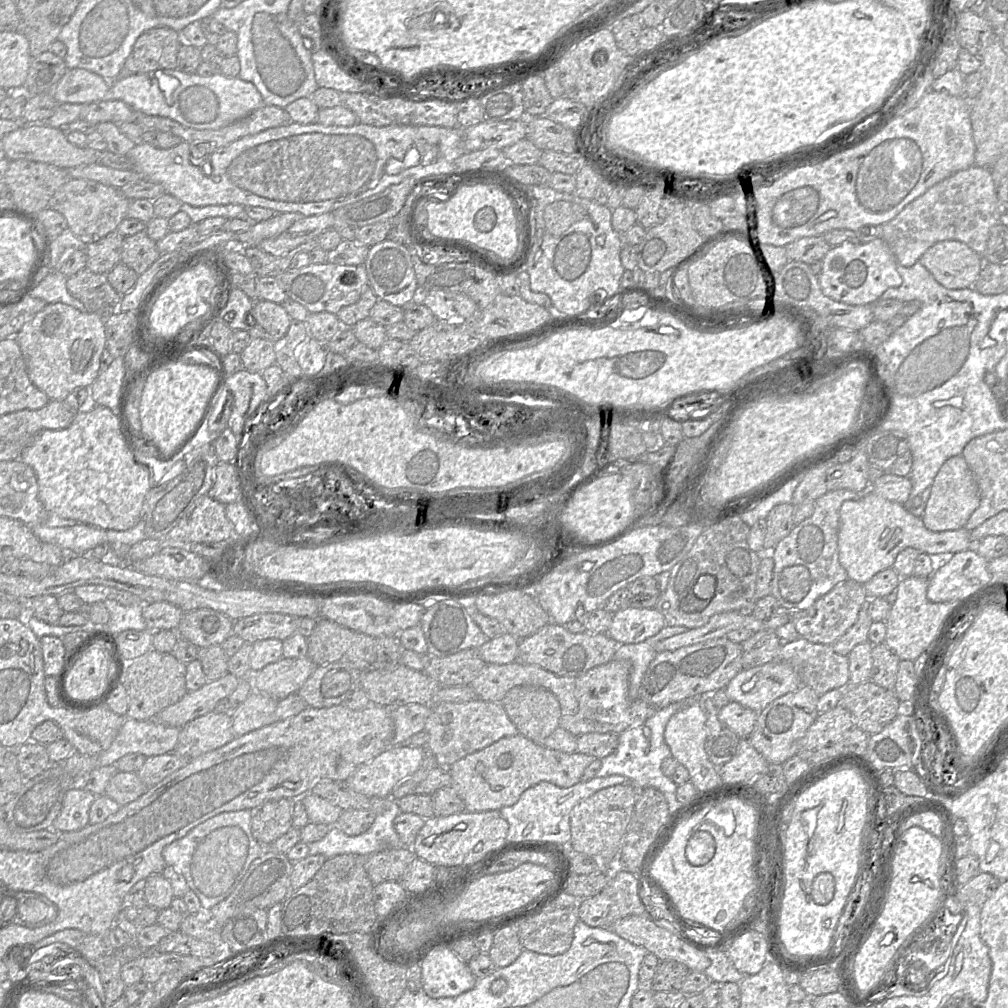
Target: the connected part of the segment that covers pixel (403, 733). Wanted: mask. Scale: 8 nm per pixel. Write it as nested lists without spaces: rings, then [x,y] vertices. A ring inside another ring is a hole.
[[[417,703],[386,708],[390,709],[394,721],[392,745],[405,744],[413,734],[423,731],[432,711],[431,705]]]

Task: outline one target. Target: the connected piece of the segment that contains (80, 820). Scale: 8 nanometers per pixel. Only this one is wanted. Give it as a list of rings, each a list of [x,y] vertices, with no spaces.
[[[70,788],[64,796],[61,812],[53,821],[51,829],[57,833],[65,833],[89,825],[89,810],[96,797],[85,789]]]

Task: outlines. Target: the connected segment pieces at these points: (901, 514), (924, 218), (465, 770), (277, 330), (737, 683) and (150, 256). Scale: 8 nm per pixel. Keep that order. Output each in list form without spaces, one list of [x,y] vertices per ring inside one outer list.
[[[866,491],[860,500],[847,500],[840,508],[838,530],[838,560],[848,579],[859,584],[869,581],[876,573],[892,568],[897,555],[908,547],[926,553],[934,559],[947,558],[971,548],[970,531],[934,532],[927,529],[921,518],[908,512],[903,504],[887,500],[873,491]]]
[[[972,165],[938,182],[907,204],[893,219],[878,228],[878,237],[886,241],[899,265],[911,267],[919,261],[927,249],[944,240],[961,241],[983,258],[990,231],[998,223],[997,187],[992,179],[990,168]]]
[[[517,734],[468,754],[447,769],[451,775],[451,787],[463,800],[466,811],[499,811],[514,805],[524,791],[540,782],[550,782],[561,788],[579,783],[585,769],[595,759],[580,752],[555,751]]]
[[[255,301],[250,313],[256,320],[256,324],[249,330],[251,338],[276,342],[287,333],[291,324],[291,317],[282,304],[272,301]]]
[[[771,661],[761,666],[742,669],[729,681],[725,692],[730,701],[761,712],[775,699],[801,686],[799,676],[791,665]]]
[[[145,231],[125,237],[122,246],[121,263],[133,269],[138,275],[144,273],[162,254]]]

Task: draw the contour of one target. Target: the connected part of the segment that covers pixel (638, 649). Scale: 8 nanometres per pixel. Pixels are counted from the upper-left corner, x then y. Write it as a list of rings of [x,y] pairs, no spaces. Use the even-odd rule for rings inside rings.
[[[665,626],[656,635],[637,644],[618,645],[613,659],[630,661],[629,697],[632,700],[640,698],[640,686],[643,677],[656,656],[655,645],[664,639],[684,633],[689,629],[683,626]]]

